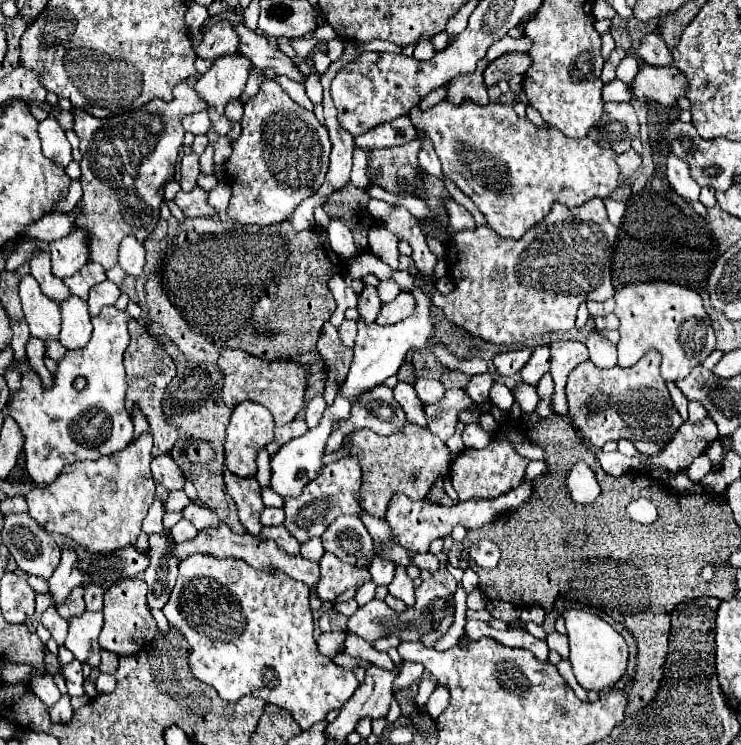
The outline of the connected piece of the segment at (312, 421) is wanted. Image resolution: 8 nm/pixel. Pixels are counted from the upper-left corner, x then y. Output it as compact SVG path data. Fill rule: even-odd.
M314 396L306 404L306 424L308 424L308 428L314 428L320 422L324 410L326 410L326 402L324 402L322 396Z

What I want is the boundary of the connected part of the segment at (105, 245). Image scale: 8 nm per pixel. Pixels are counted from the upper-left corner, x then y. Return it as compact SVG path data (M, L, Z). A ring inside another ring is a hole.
M180 82L170 102L156 98L142 108L108 120L76 110L74 132L80 138L80 152L84 154L80 162L84 196L76 206L80 210L76 226L90 232L92 262L110 270L118 264L118 246L124 236L132 234L144 242L156 228L160 204L164 200L164 186L174 180L174 164L184 140L180 118L204 108L206 104L198 98L198 94L188 88L186 82Z

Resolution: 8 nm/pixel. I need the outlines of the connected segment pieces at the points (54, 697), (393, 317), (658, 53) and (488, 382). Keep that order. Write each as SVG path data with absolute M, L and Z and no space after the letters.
M39 675L34 677L31 681L30 688L48 708L52 708L60 700L60 696L62 696L50 676L42 676L41 678L41 675Z
M400 292L392 302L382 304L380 316L376 318L376 322L380 324L396 324L404 318L408 318L408 314L412 314L412 310L416 308L412 292Z
M658 32L644 36L636 54L648 64L656 64L656 66L670 66L672 64L672 50L666 46L666 42L660 38Z
M484 372L484 374L472 376L470 384L466 386L466 392L468 392L468 396L470 396L474 402L482 404L482 402L486 402L486 400L488 400L492 384L494 384L494 378L492 378L492 374L490 374L490 372Z

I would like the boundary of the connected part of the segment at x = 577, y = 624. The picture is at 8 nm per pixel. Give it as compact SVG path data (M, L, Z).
M566 608L562 616L566 620L566 636L570 640L570 664L578 684L586 690L610 688L626 670L628 646L624 638L596 614L578 608Z

